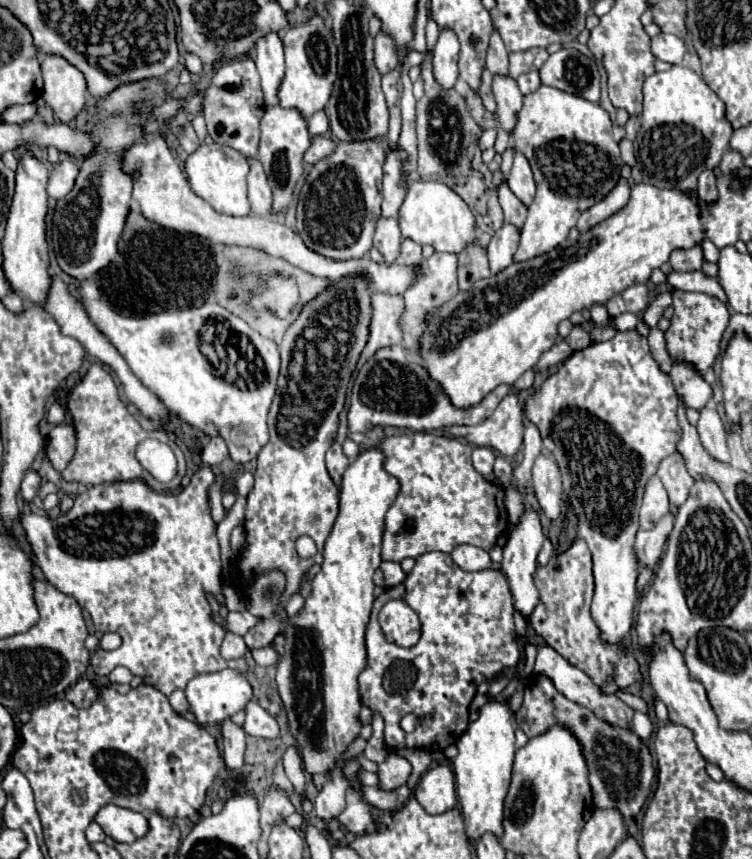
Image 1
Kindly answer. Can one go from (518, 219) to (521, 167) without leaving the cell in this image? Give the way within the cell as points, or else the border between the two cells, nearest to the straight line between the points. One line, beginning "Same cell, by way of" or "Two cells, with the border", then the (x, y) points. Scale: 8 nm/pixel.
Two cells, with the border (505, 181), (507, 182), (508, 188), (510, 188), (510, 190), (522, 201), (522, 204), (525, 204), (527, 207)

